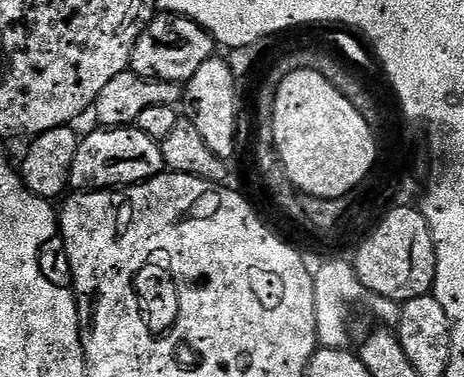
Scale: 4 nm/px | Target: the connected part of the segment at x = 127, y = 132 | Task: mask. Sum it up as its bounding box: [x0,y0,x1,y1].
[70,126,166,190]

